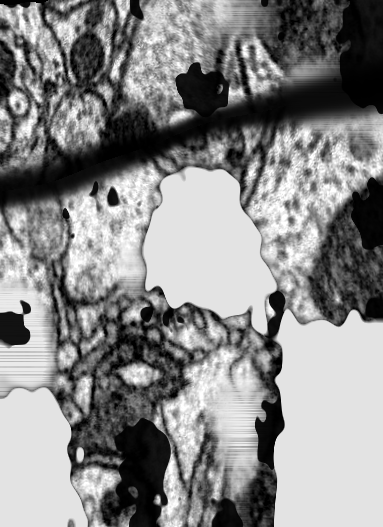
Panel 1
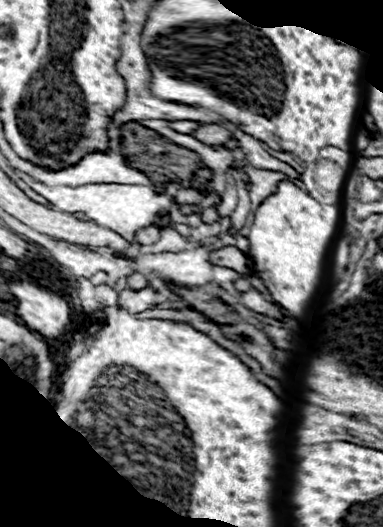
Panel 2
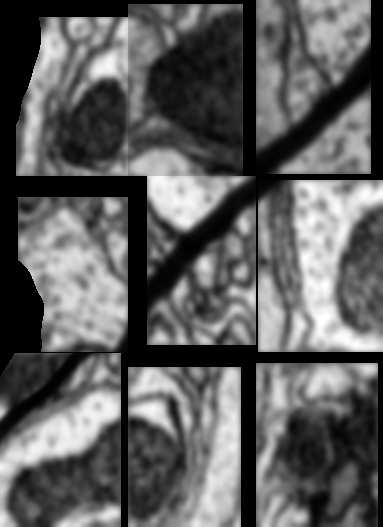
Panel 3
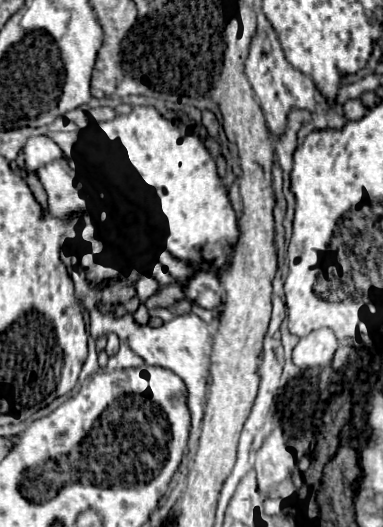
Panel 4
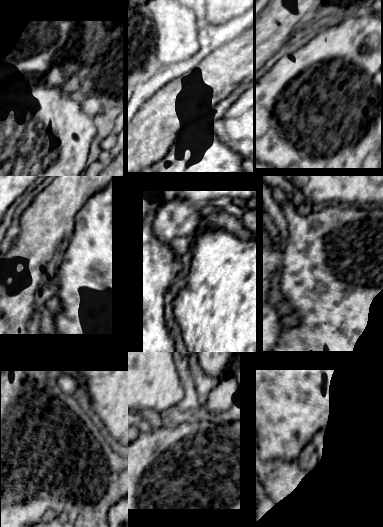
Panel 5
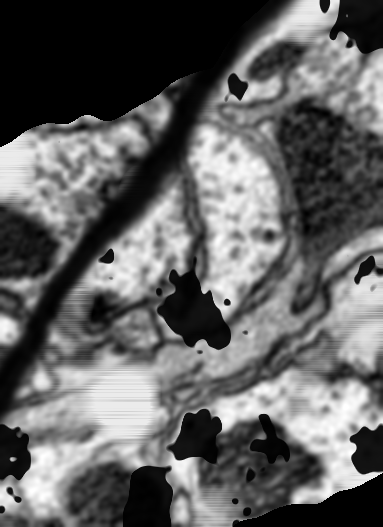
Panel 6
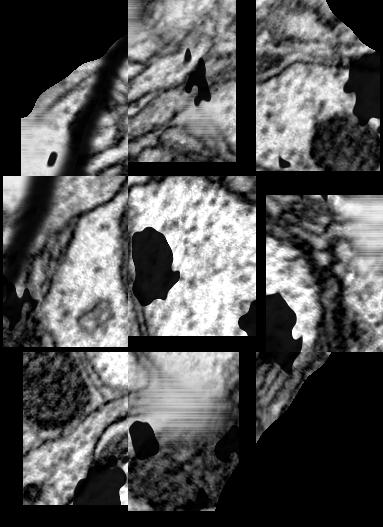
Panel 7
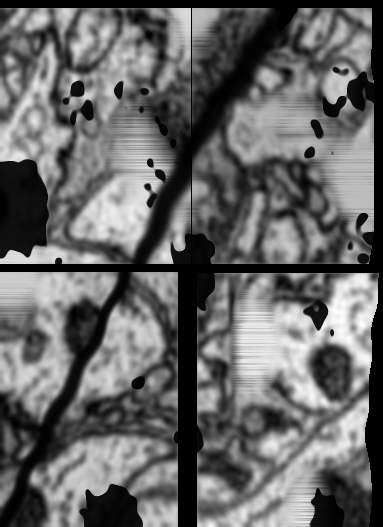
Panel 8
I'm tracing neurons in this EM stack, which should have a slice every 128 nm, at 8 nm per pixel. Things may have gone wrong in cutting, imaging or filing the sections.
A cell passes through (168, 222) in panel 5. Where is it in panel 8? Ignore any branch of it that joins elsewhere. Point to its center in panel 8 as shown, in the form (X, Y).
(159, 379)

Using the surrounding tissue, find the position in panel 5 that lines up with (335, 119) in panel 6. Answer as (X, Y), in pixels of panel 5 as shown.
(70, 496)

